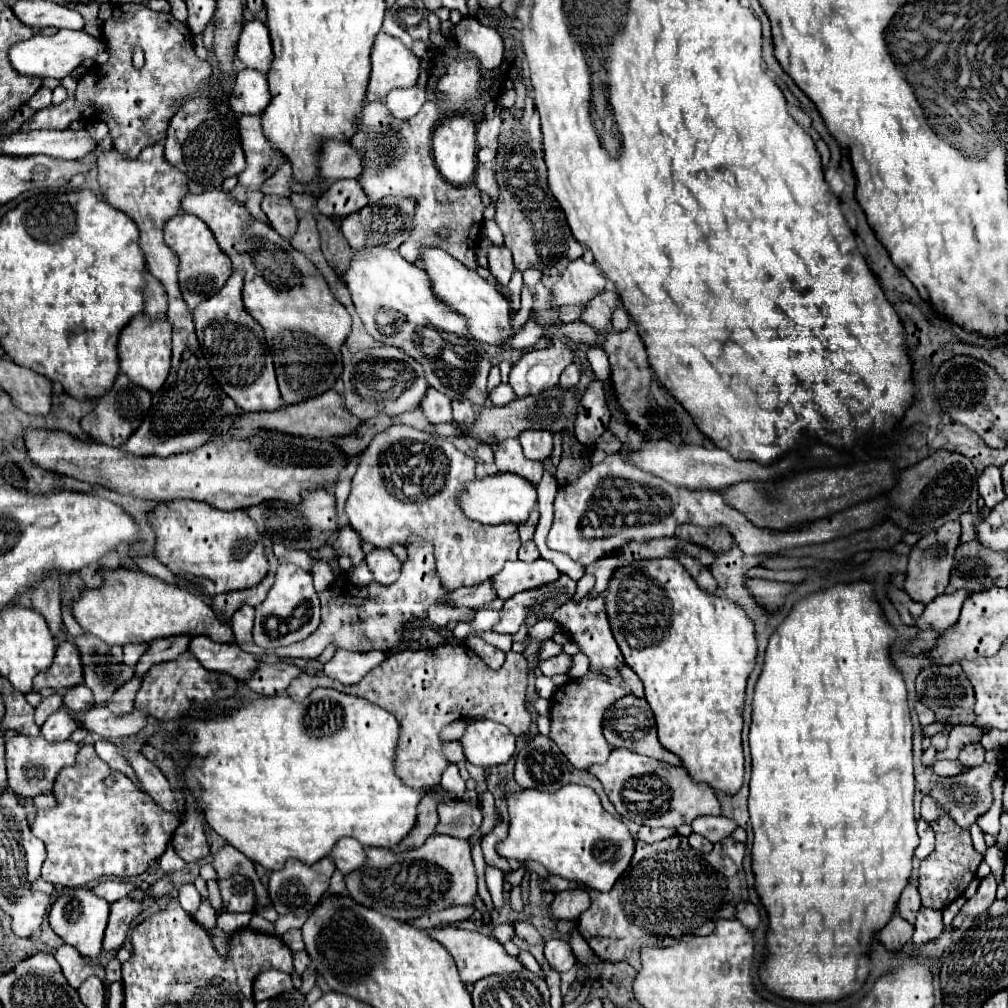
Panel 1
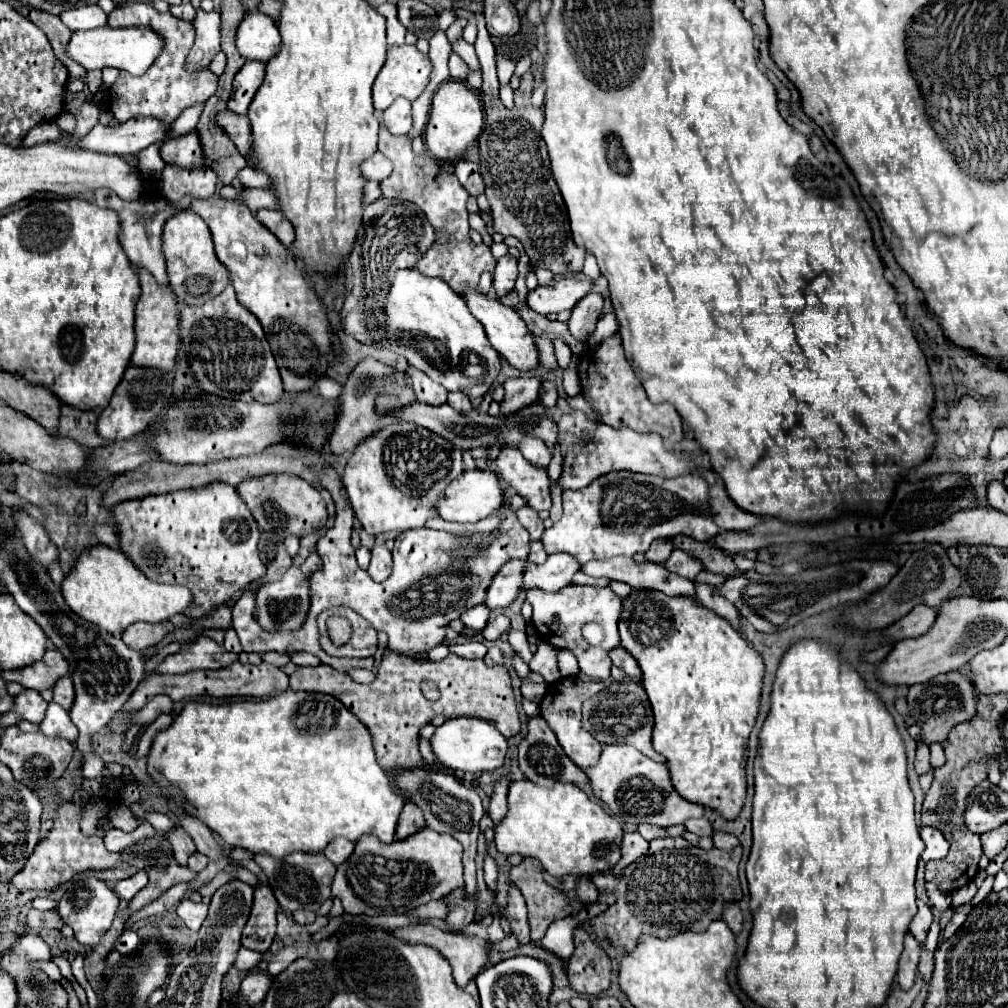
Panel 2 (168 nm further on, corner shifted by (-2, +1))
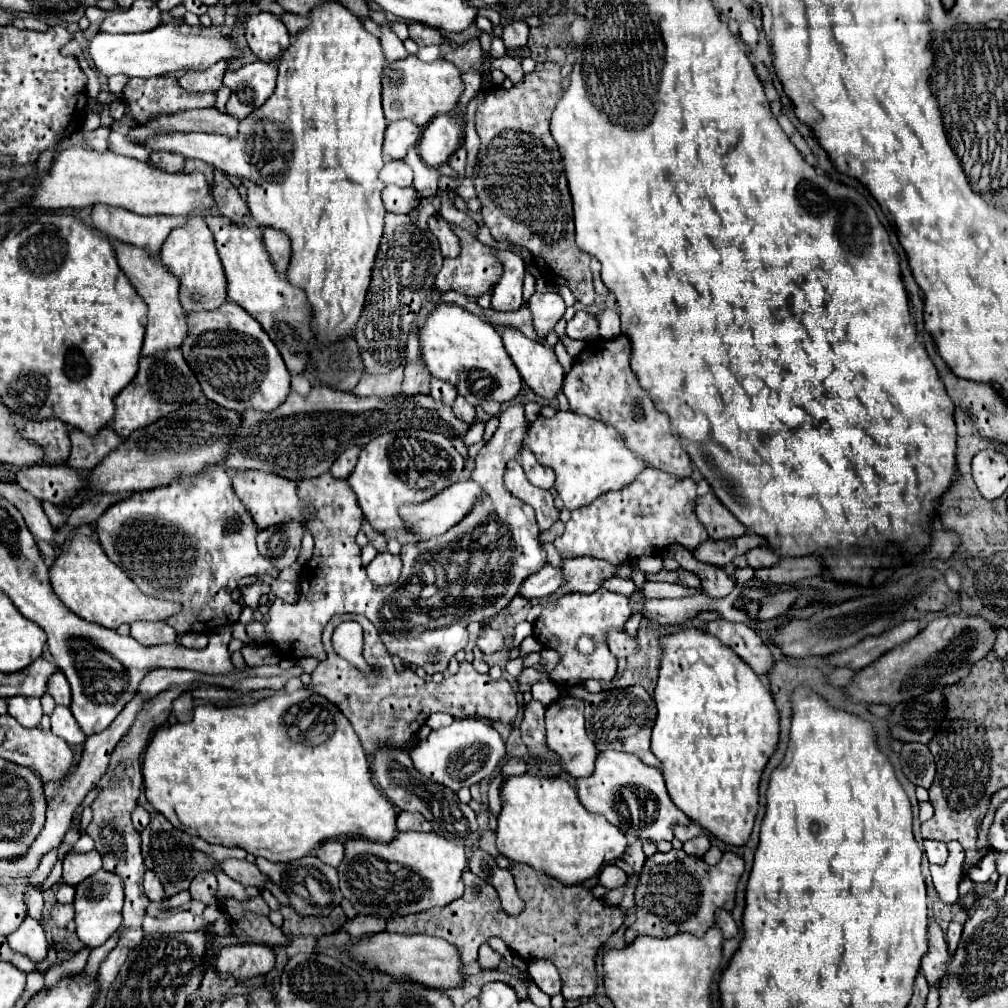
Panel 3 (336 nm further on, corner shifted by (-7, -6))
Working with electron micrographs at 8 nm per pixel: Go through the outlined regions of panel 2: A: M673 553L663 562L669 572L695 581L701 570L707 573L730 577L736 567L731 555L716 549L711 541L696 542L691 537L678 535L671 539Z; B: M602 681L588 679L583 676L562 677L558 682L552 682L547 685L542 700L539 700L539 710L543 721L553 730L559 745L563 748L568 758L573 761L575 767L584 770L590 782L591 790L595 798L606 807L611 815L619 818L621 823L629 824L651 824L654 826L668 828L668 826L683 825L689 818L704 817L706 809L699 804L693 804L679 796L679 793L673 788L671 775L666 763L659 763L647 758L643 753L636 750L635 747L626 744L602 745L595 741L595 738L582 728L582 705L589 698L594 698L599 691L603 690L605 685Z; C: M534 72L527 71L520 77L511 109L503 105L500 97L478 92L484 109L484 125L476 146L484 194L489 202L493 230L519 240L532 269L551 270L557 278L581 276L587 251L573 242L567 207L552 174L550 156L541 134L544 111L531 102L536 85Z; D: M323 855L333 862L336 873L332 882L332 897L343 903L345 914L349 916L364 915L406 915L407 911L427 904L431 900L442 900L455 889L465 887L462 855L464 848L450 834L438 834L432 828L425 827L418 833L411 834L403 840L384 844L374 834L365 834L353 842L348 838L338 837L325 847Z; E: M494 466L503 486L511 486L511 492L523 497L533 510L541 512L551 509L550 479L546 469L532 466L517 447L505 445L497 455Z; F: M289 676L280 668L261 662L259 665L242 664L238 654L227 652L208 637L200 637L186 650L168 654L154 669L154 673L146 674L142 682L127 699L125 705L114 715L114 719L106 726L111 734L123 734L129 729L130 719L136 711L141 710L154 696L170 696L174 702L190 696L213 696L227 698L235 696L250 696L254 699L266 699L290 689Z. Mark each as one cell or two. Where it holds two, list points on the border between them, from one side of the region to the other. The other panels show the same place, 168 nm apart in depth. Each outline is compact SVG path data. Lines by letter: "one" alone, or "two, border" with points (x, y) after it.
A: two, border (674, 549), (681, 549), (697, 560), (704, 569)
B: two, border (602, 745), (596, 762), (584, 771)
C: one
D: two, border (354, 842), (353, 851), (336, 867)
E: one
F: two, border (237, 661), (217, 669), (193, 669), (177, 674), (154, 673)

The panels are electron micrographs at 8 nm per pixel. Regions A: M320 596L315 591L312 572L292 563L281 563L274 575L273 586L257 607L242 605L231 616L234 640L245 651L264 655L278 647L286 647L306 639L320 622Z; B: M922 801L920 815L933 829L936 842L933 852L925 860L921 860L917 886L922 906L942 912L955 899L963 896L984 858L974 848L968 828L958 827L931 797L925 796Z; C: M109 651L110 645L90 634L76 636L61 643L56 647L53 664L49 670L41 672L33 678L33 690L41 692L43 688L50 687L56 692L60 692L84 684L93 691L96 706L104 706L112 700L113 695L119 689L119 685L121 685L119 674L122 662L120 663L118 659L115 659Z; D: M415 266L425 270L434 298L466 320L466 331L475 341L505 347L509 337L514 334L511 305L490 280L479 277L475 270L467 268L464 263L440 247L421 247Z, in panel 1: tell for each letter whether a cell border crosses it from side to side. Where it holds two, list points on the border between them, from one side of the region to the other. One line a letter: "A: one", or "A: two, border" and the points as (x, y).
A: two, border (256, 607), (251, 636), (256, 644), (267, 651)
B: one
C: two, border (71, 639), (80, 652), (84, 683)
D: one

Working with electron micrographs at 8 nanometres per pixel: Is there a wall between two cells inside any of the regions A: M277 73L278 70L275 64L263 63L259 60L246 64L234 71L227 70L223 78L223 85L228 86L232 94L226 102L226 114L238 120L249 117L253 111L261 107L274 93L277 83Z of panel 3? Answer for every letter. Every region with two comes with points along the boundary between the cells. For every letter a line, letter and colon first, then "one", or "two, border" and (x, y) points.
A: one

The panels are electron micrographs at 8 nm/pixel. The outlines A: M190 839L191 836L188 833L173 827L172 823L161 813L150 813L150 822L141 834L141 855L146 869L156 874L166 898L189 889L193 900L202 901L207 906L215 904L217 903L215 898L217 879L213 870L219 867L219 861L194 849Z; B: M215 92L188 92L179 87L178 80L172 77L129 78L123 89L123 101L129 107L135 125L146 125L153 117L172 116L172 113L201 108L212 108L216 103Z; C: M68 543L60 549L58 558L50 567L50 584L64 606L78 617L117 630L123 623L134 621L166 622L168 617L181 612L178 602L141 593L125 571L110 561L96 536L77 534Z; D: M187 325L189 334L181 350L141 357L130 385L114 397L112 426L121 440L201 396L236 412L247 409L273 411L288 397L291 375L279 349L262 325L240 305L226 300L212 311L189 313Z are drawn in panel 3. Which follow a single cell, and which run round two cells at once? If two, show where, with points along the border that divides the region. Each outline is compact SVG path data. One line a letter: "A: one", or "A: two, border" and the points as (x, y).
A: two, border (212, 871), (205, 869), (198, 872), (191, 880), (189, 888)
B: one
C: one
D: two, border (181, 350), (180, 352), (194, 373), (203, 395)

